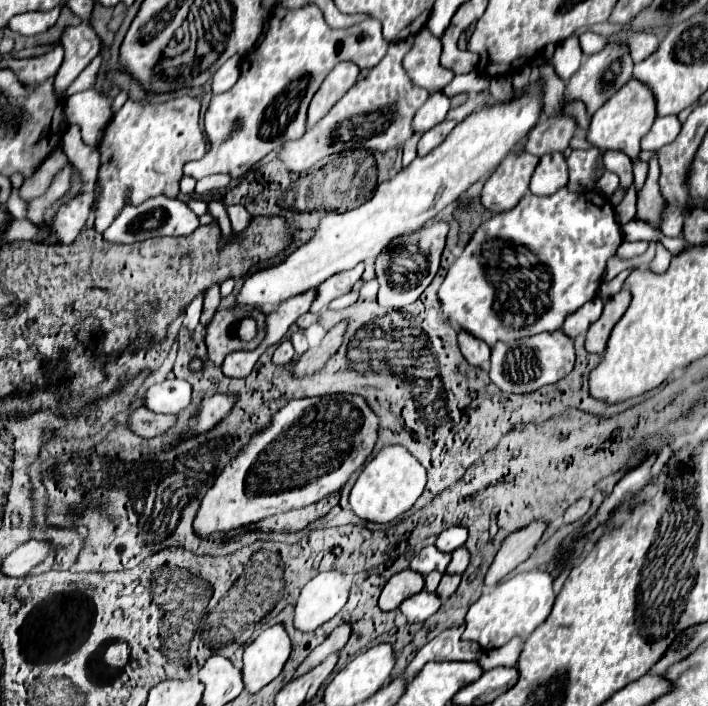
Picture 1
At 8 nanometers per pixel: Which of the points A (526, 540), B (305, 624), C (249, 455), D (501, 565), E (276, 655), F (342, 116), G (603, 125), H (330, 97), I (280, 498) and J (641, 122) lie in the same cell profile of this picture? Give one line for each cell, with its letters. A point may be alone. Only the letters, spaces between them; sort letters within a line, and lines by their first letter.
A D
B
C I
E
F
G J
H

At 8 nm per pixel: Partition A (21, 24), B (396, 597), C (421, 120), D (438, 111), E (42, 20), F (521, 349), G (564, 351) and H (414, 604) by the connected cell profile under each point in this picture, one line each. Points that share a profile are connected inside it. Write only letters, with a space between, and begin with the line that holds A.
A E
B
C D
F G
H

